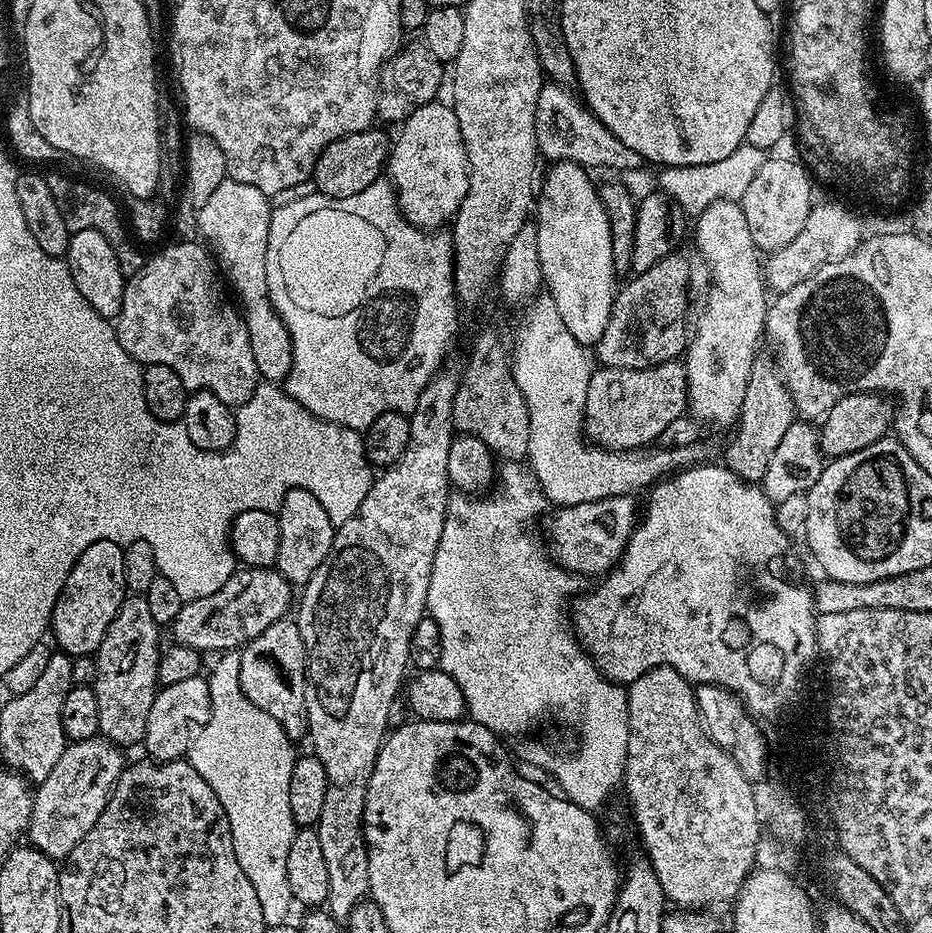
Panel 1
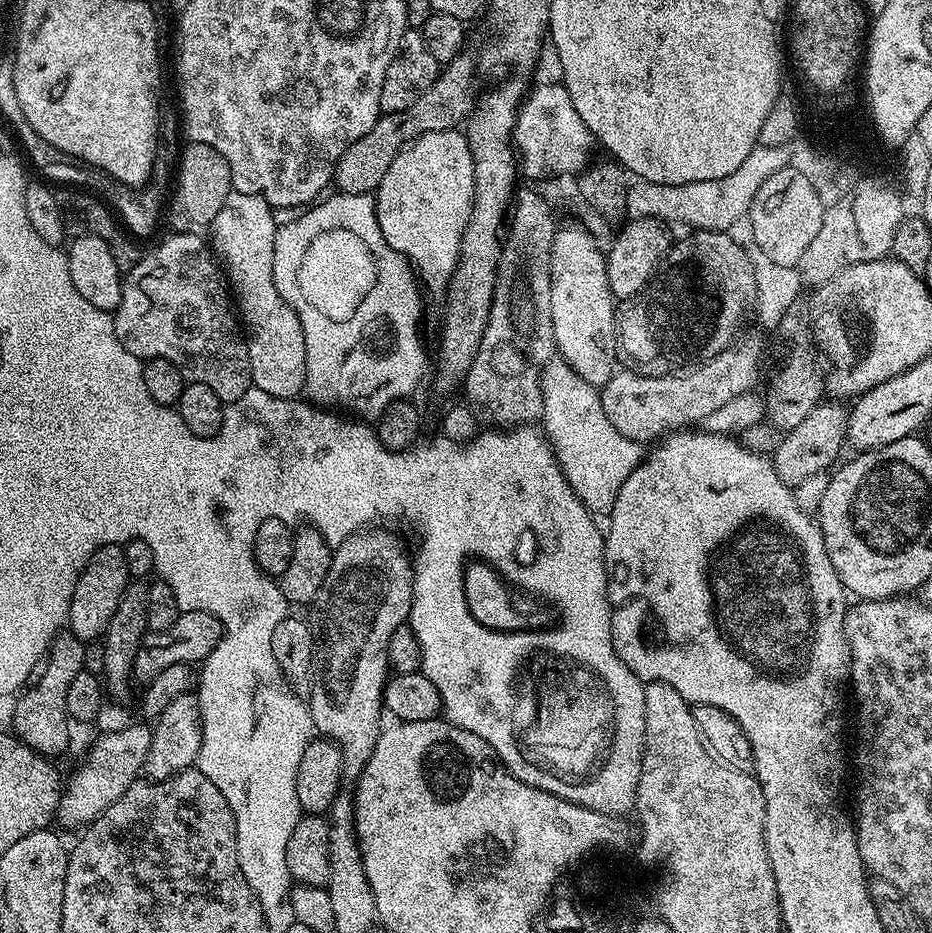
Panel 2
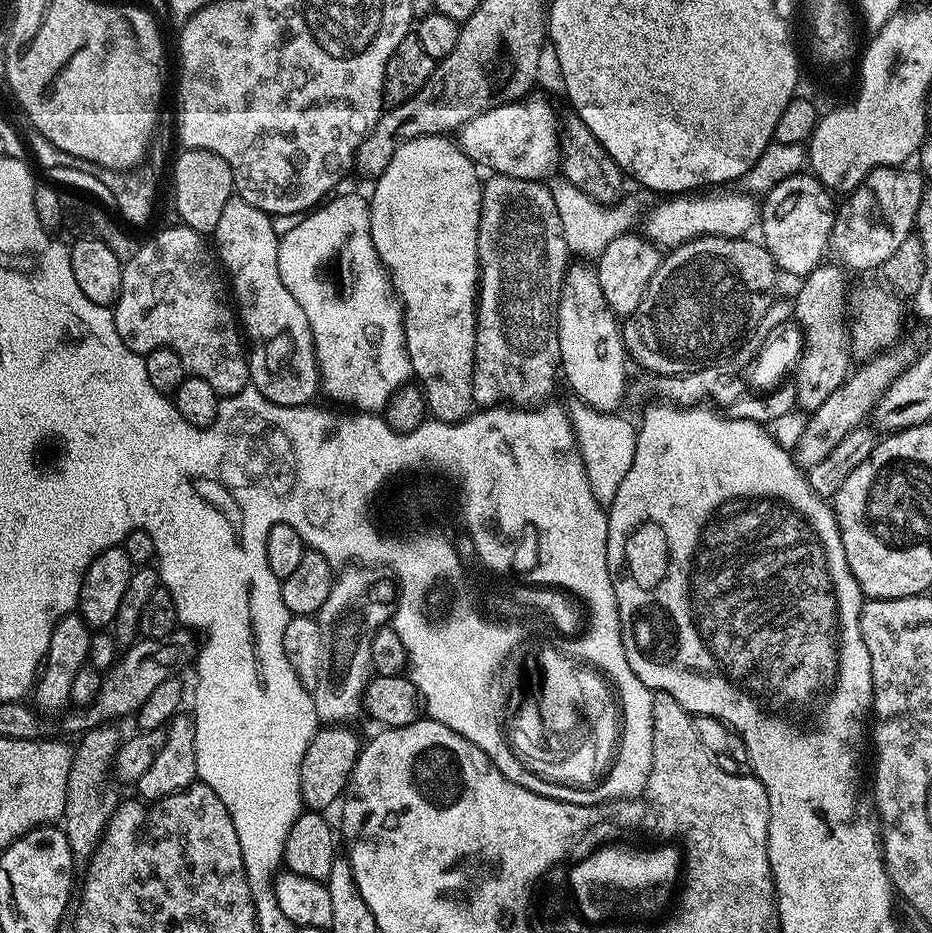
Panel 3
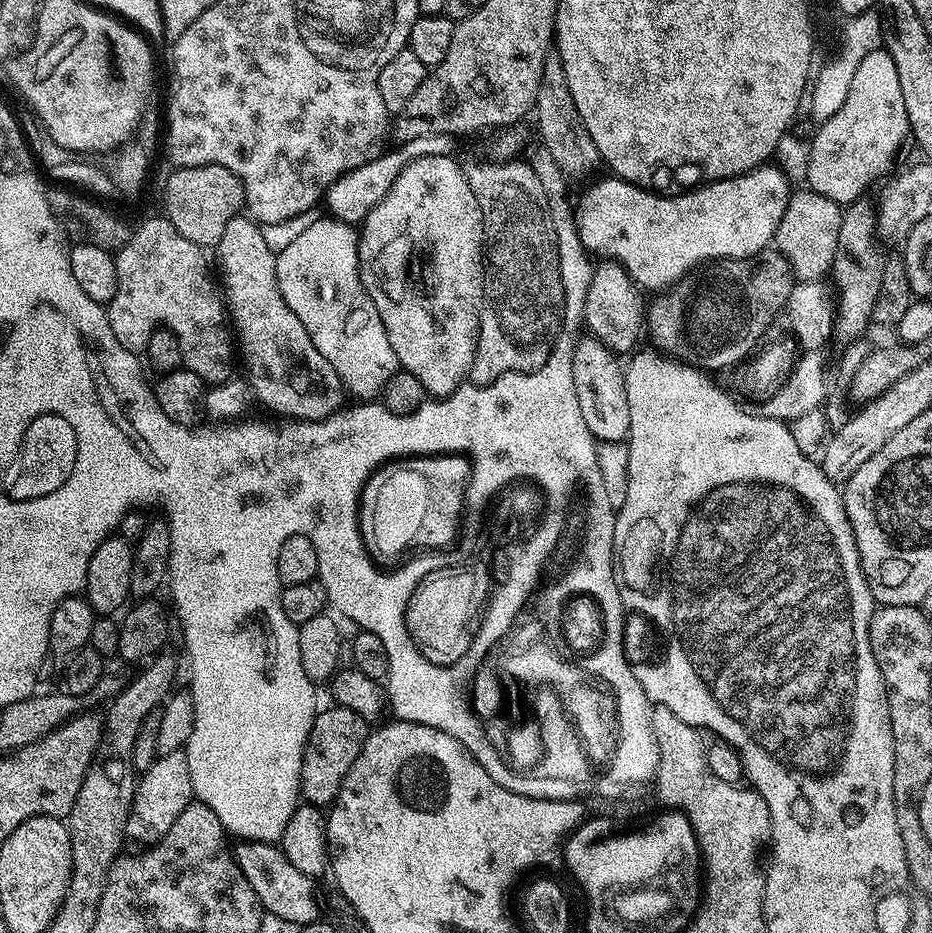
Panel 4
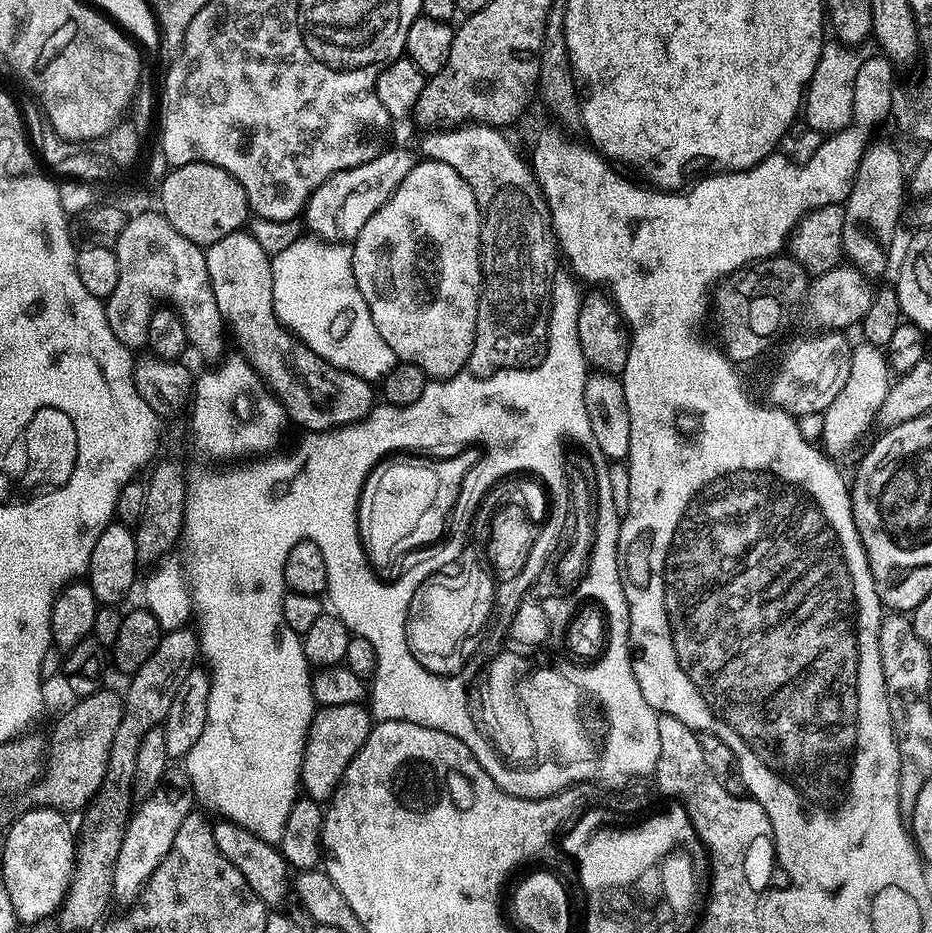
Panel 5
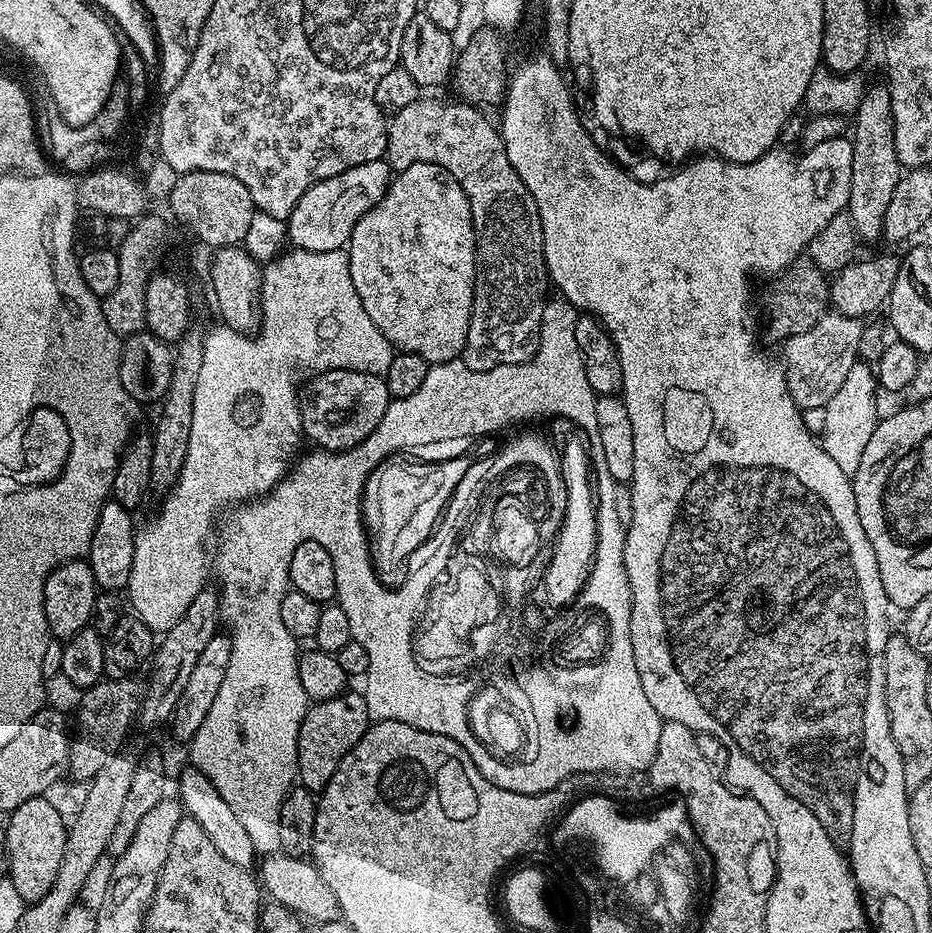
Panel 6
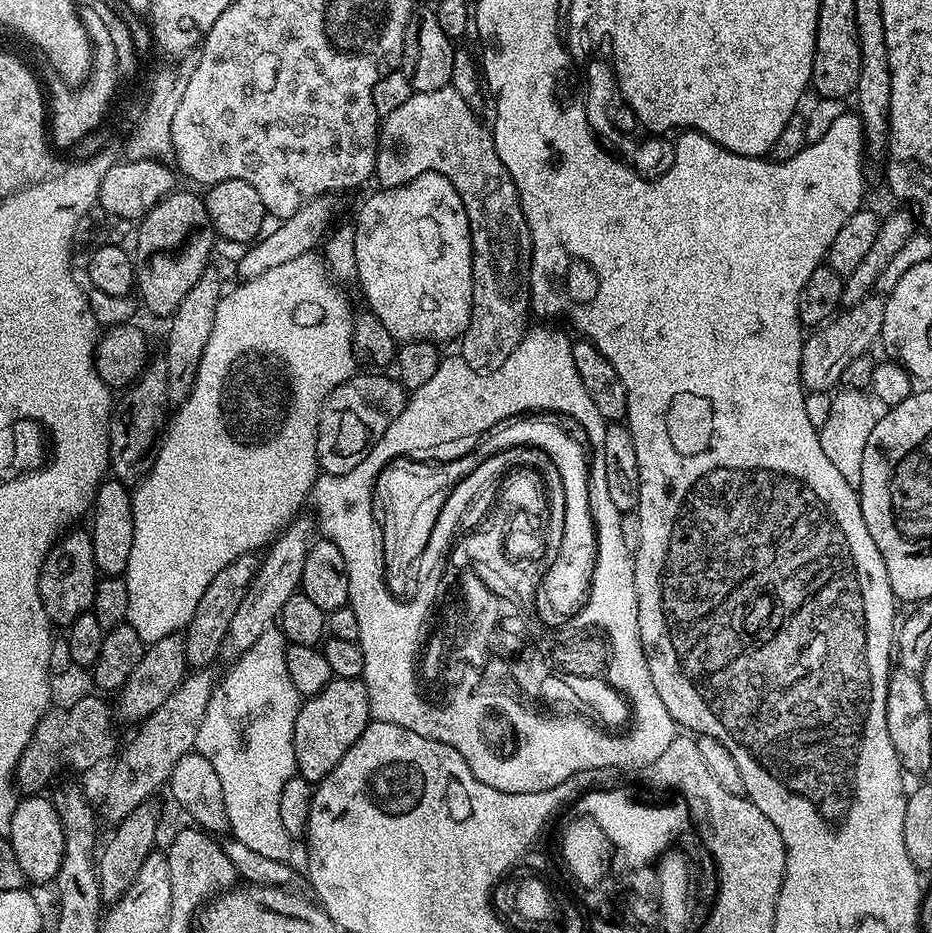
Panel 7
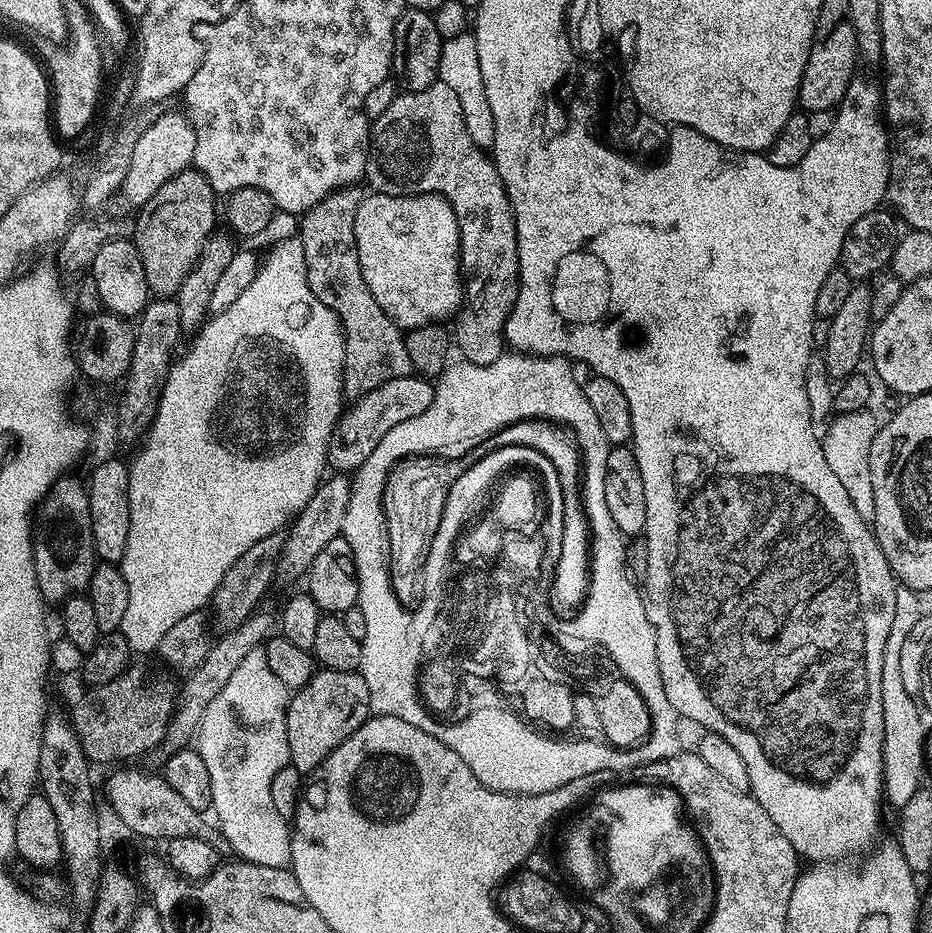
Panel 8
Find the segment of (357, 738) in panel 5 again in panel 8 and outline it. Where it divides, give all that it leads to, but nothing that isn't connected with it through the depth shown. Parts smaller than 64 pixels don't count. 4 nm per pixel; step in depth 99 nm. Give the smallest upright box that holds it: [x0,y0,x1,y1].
[286,668,370,774]

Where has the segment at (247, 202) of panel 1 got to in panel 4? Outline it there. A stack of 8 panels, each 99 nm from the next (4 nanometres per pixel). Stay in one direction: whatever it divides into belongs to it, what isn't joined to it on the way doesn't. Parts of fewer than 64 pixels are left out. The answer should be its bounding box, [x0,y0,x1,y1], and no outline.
[214,214,346,420]

